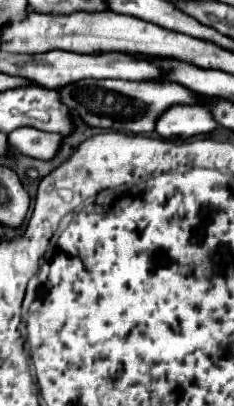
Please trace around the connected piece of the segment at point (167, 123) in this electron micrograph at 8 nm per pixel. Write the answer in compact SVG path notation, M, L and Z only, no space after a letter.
M174 106L158 120L156 132L162 138L192 138L198 134L208 134L218 128L212 112L204 106Z

